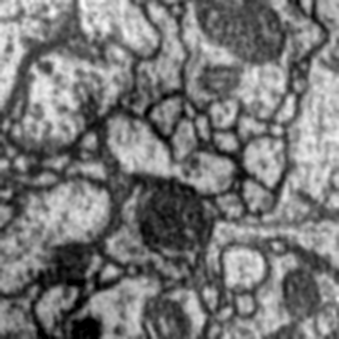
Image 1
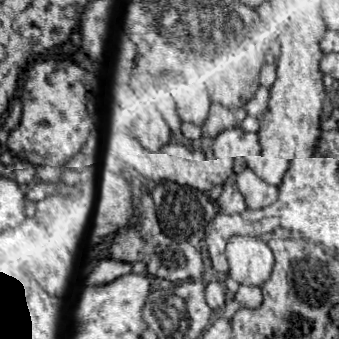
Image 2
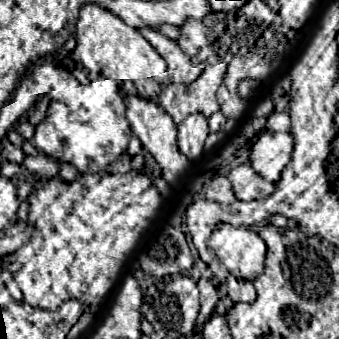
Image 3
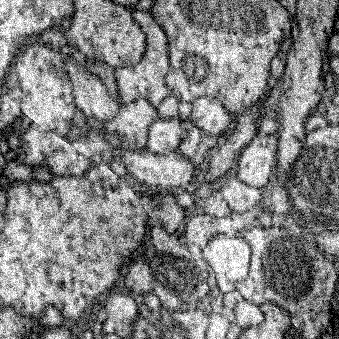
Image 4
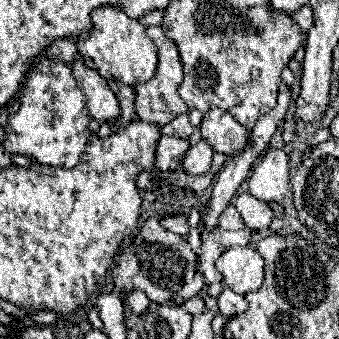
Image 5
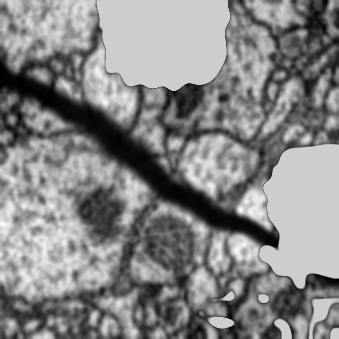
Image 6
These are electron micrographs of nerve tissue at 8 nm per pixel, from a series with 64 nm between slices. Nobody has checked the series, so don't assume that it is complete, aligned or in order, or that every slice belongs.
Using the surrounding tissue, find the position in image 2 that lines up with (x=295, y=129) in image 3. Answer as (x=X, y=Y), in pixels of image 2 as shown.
(x=265, y=132)

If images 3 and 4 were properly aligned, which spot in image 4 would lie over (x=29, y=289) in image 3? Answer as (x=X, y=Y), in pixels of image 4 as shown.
(x=5, y=291)

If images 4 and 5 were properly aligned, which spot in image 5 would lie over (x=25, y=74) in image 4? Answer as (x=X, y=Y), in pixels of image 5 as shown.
(x=38, y=85)

